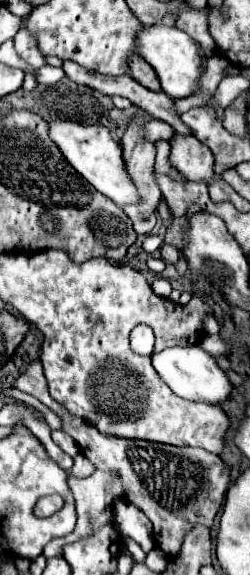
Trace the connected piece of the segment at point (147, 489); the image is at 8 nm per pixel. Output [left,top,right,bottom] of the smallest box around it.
[16,361,230,557]

